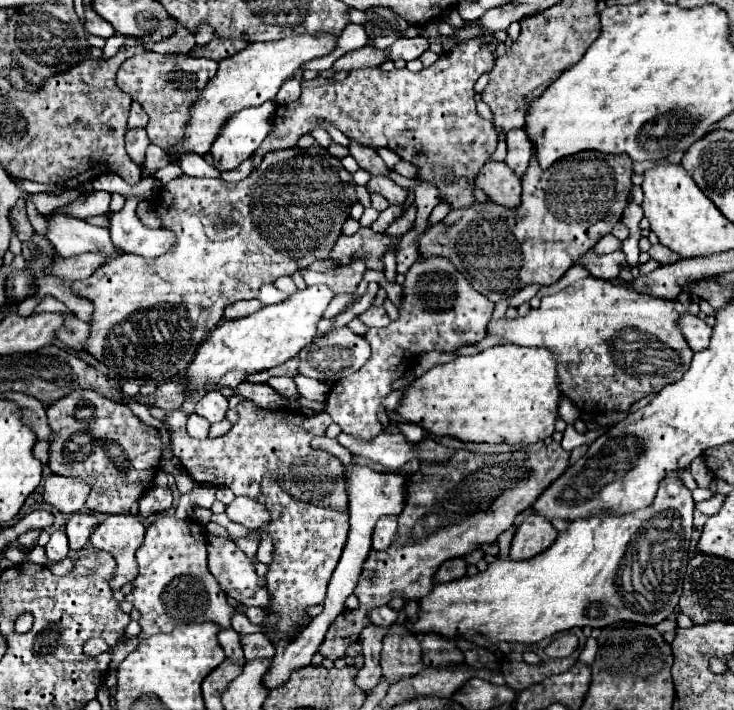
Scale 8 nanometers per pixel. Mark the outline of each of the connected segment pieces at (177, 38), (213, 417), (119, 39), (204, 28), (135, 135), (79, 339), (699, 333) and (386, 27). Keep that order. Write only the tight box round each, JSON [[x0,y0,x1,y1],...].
[[144,20,194,54],[196,392,228,422],[102,34,130,58],[196,22,214,44],[126,130,150,166],[58,318,90,350],[678,314,712,352],[362,8,412,50]]

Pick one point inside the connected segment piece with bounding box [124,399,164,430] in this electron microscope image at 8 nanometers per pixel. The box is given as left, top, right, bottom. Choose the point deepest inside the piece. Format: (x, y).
(141, 411)

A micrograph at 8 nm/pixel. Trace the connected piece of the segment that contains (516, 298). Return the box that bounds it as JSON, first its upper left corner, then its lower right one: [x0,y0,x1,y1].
[508,286,540,306]

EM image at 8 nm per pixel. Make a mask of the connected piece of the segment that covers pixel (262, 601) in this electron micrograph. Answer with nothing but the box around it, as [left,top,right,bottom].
[208,536,268,608]

